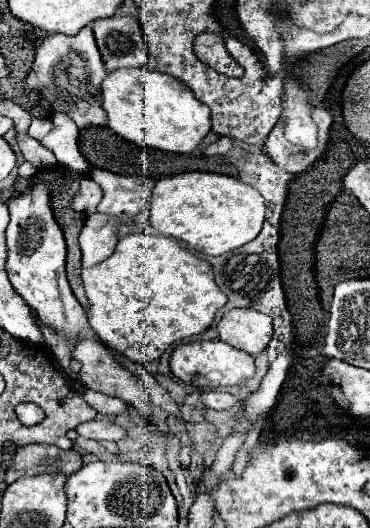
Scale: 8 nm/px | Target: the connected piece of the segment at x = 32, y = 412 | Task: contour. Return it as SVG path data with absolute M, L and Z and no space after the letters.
M18 404L16 414L18 414L18 420L26 426L34 426L44 420L44 410L38 404Z

